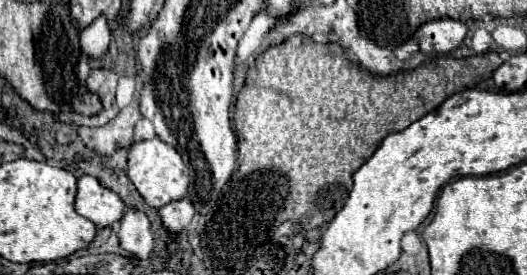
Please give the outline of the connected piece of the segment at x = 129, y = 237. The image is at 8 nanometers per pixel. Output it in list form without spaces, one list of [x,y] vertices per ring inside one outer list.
[[[126,207],[126,213],[118,221],[120,245],[136,259],[146,259],[154,251],[154,235],[146,213],[136,207]]]

